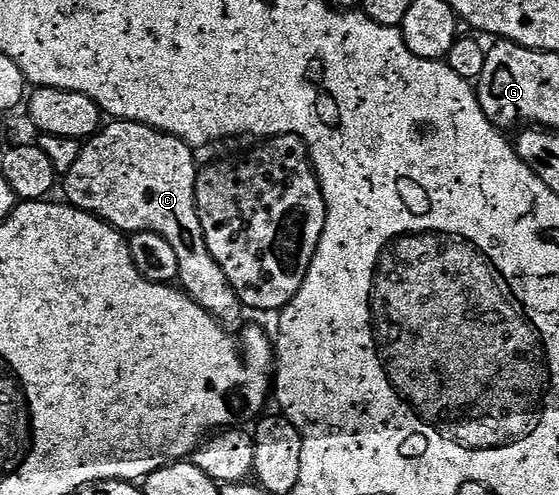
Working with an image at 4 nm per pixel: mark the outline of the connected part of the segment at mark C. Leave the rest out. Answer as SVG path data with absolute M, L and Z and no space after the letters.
M113 120L106 123L96 136L82 143L75 166L71 166L71 170L63 176L64 199L73 207L98 216L112 228L118 228L123 233L154 232L167 238L167 242L171 242L179 258L180 287L196 304L203 306L203 310L207 310L215 319L220 320L226 329L233 330L241 320L243 305L227 274L223 274L219 262L215 262L215 258L211 258L211 250L207 250L207 238L199 222L195 198L199 163L197 164L193 156L196 156L194 149L179 138L168 136L165 132L149 128L139 122Z

